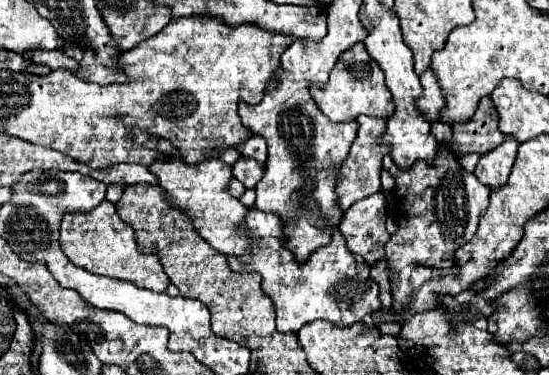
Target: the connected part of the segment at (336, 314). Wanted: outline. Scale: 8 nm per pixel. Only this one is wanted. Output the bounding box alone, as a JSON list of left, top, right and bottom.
[228,208,382,332]

